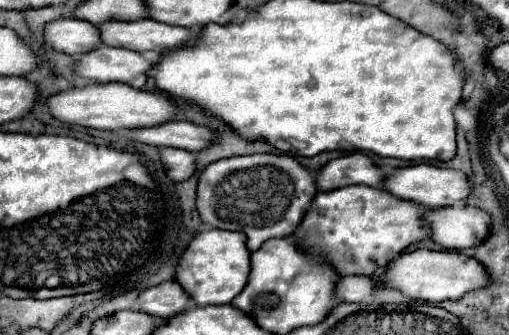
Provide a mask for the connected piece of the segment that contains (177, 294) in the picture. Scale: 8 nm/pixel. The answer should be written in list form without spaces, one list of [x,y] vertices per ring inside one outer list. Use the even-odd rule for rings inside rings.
[[[172,280],[172,282],[162,282],[158,286],[146,288],[138,296],[138,304],[140,304],[140,312],[146,312],[156,318],[168,318],[192,306],[192,300],[182,290],[182,286]]]

